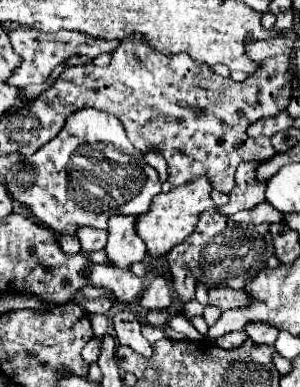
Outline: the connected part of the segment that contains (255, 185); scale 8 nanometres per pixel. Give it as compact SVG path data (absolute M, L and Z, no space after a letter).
M246 162L246 164L240 164L238 166L238 172L236 172L236 186L234 190L228 194L230 202L220 206L218 210L232 216L234 212L240 212L240 210L250 210L254 208L256 204L264 202L266 196L266 182L258 182L256 180L256 172L254 172L256 166L252 166L252 162Z

